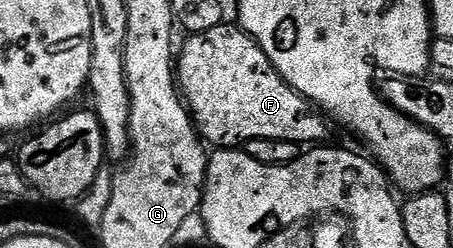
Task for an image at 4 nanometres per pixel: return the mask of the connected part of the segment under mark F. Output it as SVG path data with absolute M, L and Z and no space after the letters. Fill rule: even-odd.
M222 23L206 33L186 36L185 46L182 49L180 46L175 57L177 84L202 142L217 149L236 149L255 139L283 139L305 147L324 142L321 140L328 135L330 122L281 78L254 37L236 24L229 24Z

